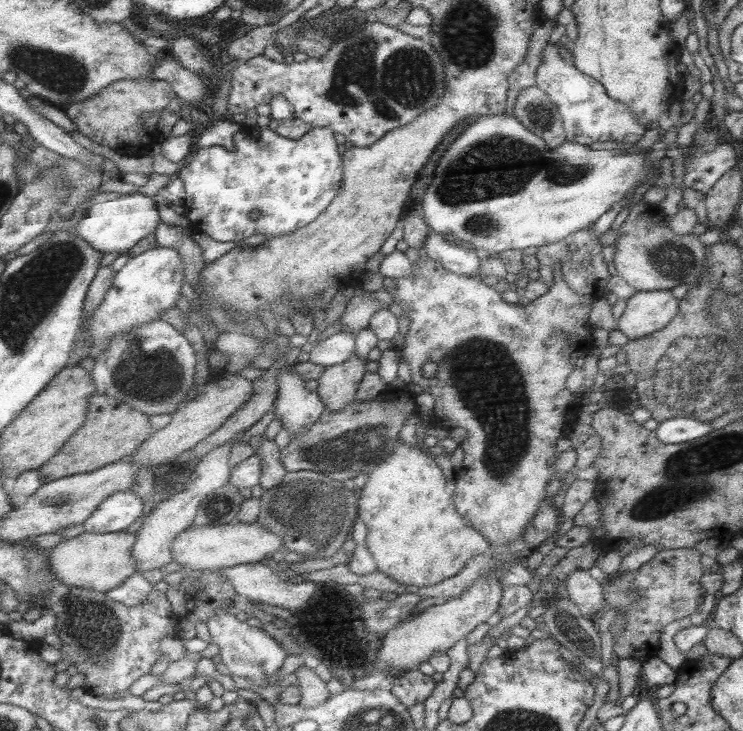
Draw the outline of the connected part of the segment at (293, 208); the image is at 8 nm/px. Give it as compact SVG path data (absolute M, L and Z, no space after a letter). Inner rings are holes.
M249 122L234 134L232 149L210 146L195 150L192 160L186 166L181 166L175 175L183 181L186 192L186 198L183 199L184 215L190 220L193 233L206 232L218 242L238 243L254 234L272 238L304 228L330 206L344 180L342 148L336 143L335 133L328 127L311 127L302 138L293 140L276 134L269 127L260 128L254 122ZM252 210L260 212L256 220L250 216Z

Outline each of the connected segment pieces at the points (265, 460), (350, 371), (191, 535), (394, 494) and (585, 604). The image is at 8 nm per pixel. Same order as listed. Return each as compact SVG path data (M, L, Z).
M262 434L261 444L258 446L255 454L260 457L261 462L259 484L265 491L269 488L275 490L278 484L282 485L282 478L287 473L284 465L281 463L281 454L279 453L278 445L276 445L274 439L265 437Z
M356 352L340 364L325 367L317 380L317 392L320 400L326 404L326 411L337 411L355 402L355 395L367 373L367 361Z
M232 522L219 525L190 525L182 531L172 543L172 561L185 566L187 570L220 571L238 564L257 563L269 561L276 550L282 550L283 541L264 526L257 522L246 524L245 522Z
M401 439L398 441L392 452L389 454L386 460L383 460L368 473L368 479L366 480L365 486L362 490L358 491L358 498L356 505L358 508L358 517L359 520L362 520L363 523L367 526L367 547L368 550L372 553L374 560L377 564L377 570L383 572L401 582L406 584L406 586L416 586L416 588L424 588L424 586L434 586L439 582L442 582L445 578L450 578L455 574L458 574L464 565L467 563L469 558L476 556L477 554L486 554L491 553L493 546L490 544L490 541L487 538L484 538L480 532L478 532L470 523L464 518L455 507L452 495L452 488L450 483L444 477L442 473L442 468L434 461L434 458L428 456L426 452L423 452L419 447L411 446L404 443Z
M576 569L568 573L565 578L569 600L572 600L584 616L596 615L597 619L602 614L604 606L604 594L602 586L590 575L588 569Z

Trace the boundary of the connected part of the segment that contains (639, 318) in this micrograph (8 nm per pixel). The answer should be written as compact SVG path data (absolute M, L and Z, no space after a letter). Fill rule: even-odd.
M670 290L637 291L627 300L618 330L629 340L646 337L662 330L678 313L680 301Z

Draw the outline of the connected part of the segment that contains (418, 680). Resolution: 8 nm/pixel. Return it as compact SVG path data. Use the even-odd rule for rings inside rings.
M413 669L404 674L395 674L391 691L410 708L423 703L436 685L432 676L426 676L419 669Z

